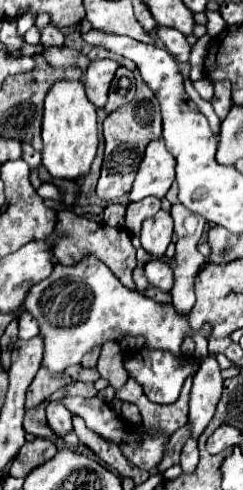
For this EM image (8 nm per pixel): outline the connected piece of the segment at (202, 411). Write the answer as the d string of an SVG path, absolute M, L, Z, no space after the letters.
M212 355L206 357L194 375L194 385L190 391L190 411L186 423L190 427L190 437L198 439L214 417L214 409L222 393L222 381L224 379L216 359Z

